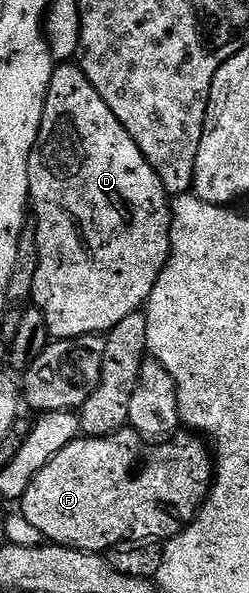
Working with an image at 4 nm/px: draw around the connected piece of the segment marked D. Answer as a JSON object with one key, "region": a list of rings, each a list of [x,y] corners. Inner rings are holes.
{"region":[[[59,64],[51,73],[51,82],[47,86],[47,99],[41,116],[41,128],[37,132],[37,140],[33,144],[33,152],[29,156],[29,199],[30,209],[33,211],[33,229],[36,232],[36,248],[39,253],[37,260],[37,272],[33,278],[31,298],[34,305],[43,314],[47,333],[55,340],[70,340],[80,338],[86,334],[106,335],[125,316],[138,314],[147,305],[147,298],[153,292],[157,280],[161,276],[167,257],[171,255],[171,204],[167,189],[161,184],[161,180],[153,172],[153,168],[141,156],[141,148],[133,144],[129,132],[109,112],[109,104],[101,100],[97,88],[89,84],[85,72],[77,64]]]}

